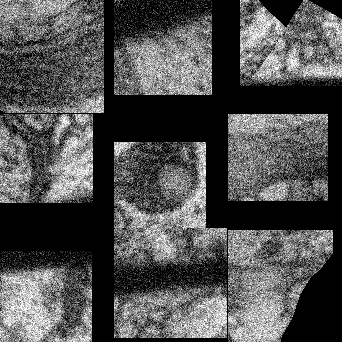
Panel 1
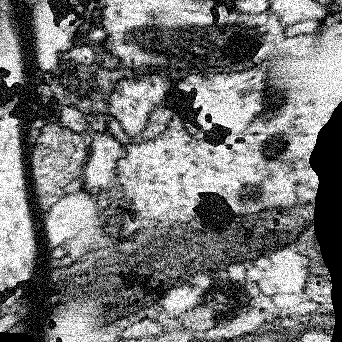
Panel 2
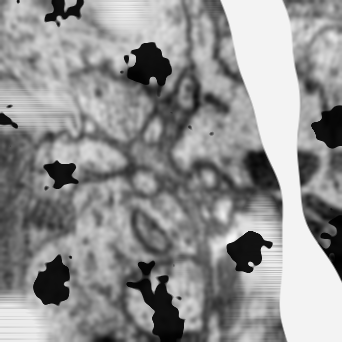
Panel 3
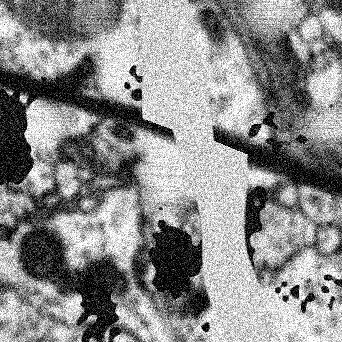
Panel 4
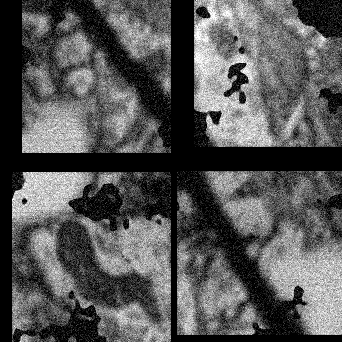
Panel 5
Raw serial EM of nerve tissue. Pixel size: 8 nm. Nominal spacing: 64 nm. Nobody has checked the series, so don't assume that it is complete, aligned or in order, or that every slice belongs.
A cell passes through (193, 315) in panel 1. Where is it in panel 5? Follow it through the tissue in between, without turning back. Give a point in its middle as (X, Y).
(281, 259)

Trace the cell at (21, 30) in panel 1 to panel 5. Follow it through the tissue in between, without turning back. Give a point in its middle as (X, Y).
(313, 217)

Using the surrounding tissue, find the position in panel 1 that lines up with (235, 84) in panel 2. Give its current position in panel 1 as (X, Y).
(42, 278)

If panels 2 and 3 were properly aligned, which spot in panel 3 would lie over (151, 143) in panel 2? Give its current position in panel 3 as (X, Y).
(127, 222)

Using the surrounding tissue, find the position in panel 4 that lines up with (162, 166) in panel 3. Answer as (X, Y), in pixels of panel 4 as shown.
(139, 192)

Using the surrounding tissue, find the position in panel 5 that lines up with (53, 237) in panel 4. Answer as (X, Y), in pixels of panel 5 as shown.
(82, 238)

